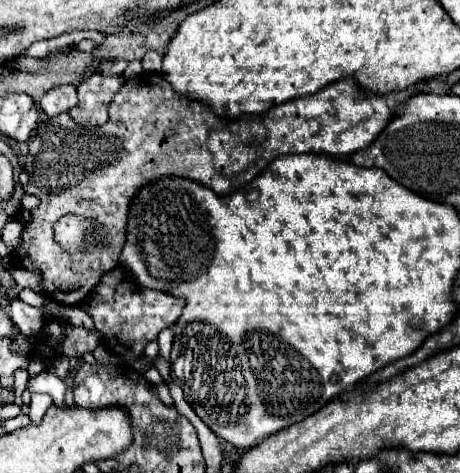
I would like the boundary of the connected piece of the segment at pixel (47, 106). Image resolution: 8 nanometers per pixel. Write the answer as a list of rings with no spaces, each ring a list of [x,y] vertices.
[[[72,84],[56,86],[56,88],[48,90],[48,92],[42,96],[42,100],[40,100],[40,106],[42,106],[42,110],[44,110],[48,116],[58,116],[58,114],[62,114],[62,112],[68,112],[68,110],[72,110],[76,104],[78,104],[76,86],[72,86]]]

